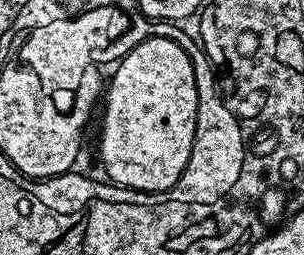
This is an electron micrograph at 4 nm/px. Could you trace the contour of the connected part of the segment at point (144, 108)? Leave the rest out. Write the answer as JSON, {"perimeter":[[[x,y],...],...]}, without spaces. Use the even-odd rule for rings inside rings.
{"perimeter":[[[159,36],[144,39],[132,48],[113,68],[114,79],[109,79],[109,89],[104,95],[106,123],[102,126],[102,158],[106,161],[105,177],[111,183],[155,193],[167,190],[180,180],[192,152],[194,129],[197,120],[196,76],[190,57],[181,41]]]}

